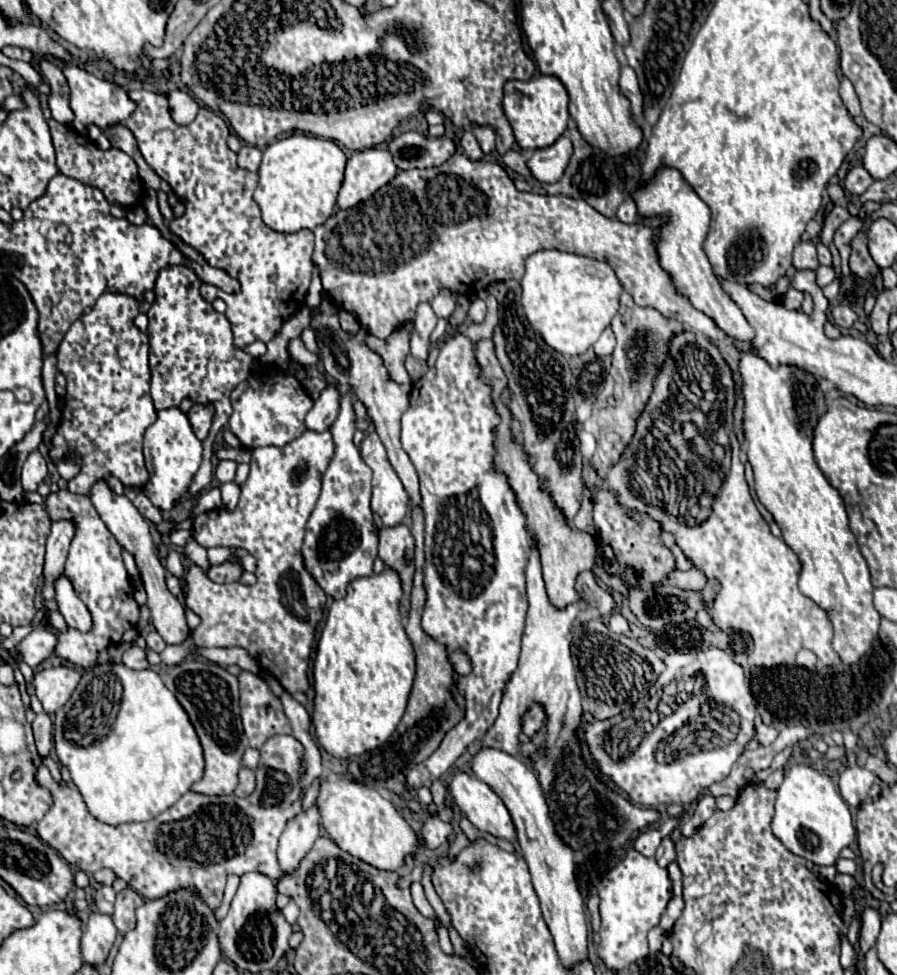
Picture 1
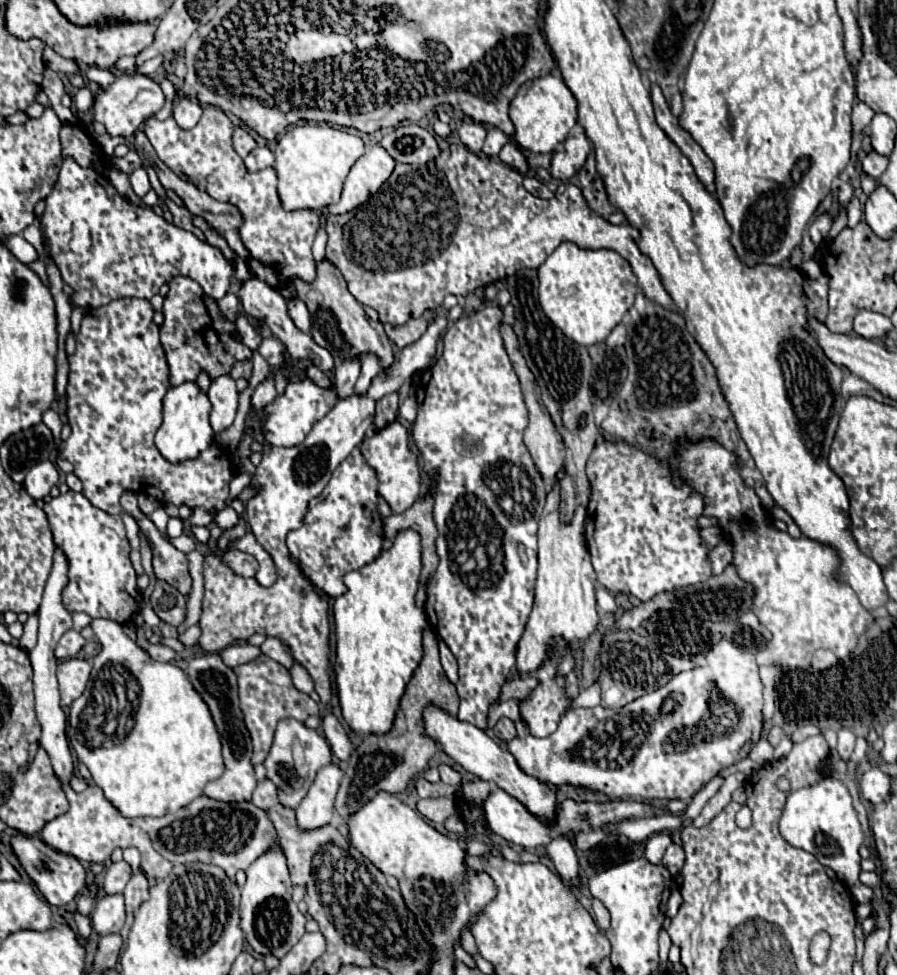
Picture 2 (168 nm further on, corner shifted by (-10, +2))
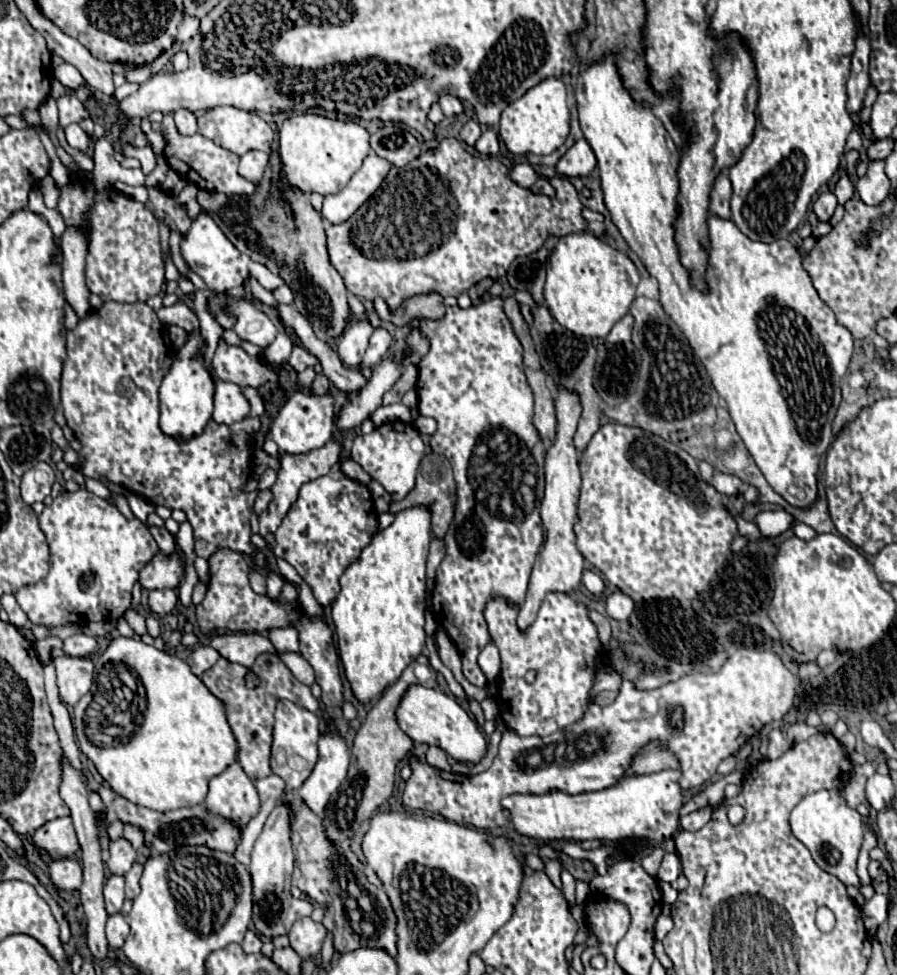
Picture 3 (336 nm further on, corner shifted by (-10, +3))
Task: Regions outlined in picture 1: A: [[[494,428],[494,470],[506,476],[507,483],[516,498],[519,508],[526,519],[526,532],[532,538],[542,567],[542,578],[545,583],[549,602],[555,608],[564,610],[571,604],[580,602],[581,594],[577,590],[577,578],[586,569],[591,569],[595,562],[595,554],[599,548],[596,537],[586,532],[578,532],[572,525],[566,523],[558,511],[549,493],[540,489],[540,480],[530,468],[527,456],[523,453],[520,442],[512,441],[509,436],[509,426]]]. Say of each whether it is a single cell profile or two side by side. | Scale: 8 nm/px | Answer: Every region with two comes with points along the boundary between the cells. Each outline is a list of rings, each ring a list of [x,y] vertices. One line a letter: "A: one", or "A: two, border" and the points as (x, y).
A: one

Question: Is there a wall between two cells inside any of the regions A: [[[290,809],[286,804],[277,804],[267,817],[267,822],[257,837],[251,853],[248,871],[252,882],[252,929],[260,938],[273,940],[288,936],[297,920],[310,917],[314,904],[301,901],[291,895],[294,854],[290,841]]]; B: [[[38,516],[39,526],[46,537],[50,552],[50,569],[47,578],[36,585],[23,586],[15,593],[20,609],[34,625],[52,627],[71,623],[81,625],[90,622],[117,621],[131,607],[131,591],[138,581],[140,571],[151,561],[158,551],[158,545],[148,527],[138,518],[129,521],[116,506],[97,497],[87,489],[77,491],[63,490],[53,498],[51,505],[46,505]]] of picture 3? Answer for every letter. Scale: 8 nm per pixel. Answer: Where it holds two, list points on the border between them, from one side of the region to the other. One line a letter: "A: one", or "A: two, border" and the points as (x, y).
A: one
B: one

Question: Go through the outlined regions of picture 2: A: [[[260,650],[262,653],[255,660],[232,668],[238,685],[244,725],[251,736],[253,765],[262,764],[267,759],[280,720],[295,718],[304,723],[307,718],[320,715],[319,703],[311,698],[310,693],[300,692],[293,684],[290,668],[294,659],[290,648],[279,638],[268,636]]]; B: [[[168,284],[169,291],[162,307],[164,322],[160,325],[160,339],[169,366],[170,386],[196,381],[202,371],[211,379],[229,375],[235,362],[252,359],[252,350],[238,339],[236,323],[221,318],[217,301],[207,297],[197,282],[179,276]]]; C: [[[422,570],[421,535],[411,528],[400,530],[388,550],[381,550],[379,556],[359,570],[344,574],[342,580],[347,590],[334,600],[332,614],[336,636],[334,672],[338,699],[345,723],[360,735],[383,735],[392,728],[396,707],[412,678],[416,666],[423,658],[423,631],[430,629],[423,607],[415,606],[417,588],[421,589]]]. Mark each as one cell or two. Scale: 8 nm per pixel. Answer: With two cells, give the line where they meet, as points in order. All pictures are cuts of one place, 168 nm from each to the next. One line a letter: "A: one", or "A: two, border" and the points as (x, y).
A: two, border (261, 653), (275, 660), (289, 669)
B: one
C: one

